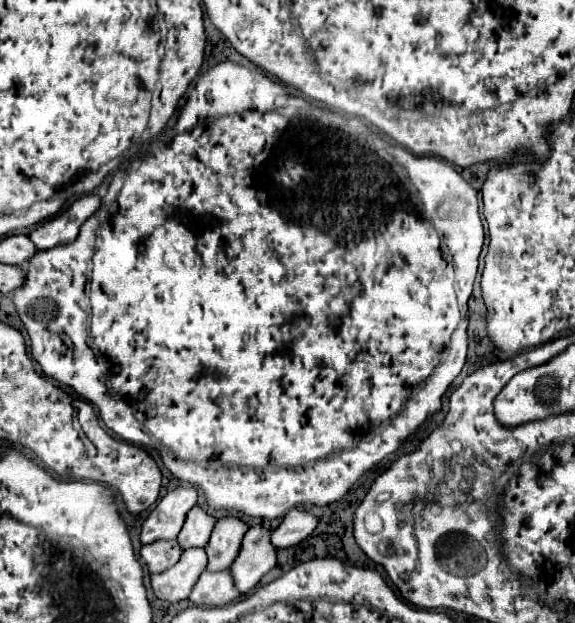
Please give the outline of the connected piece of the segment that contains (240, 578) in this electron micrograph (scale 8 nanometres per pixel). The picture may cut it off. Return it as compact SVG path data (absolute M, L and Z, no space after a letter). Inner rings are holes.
M251 526L243 538L241 552L231 564L231 574L235 586L247 594L263 574L267 574L277 564L277 548L271 544L273 528Z

